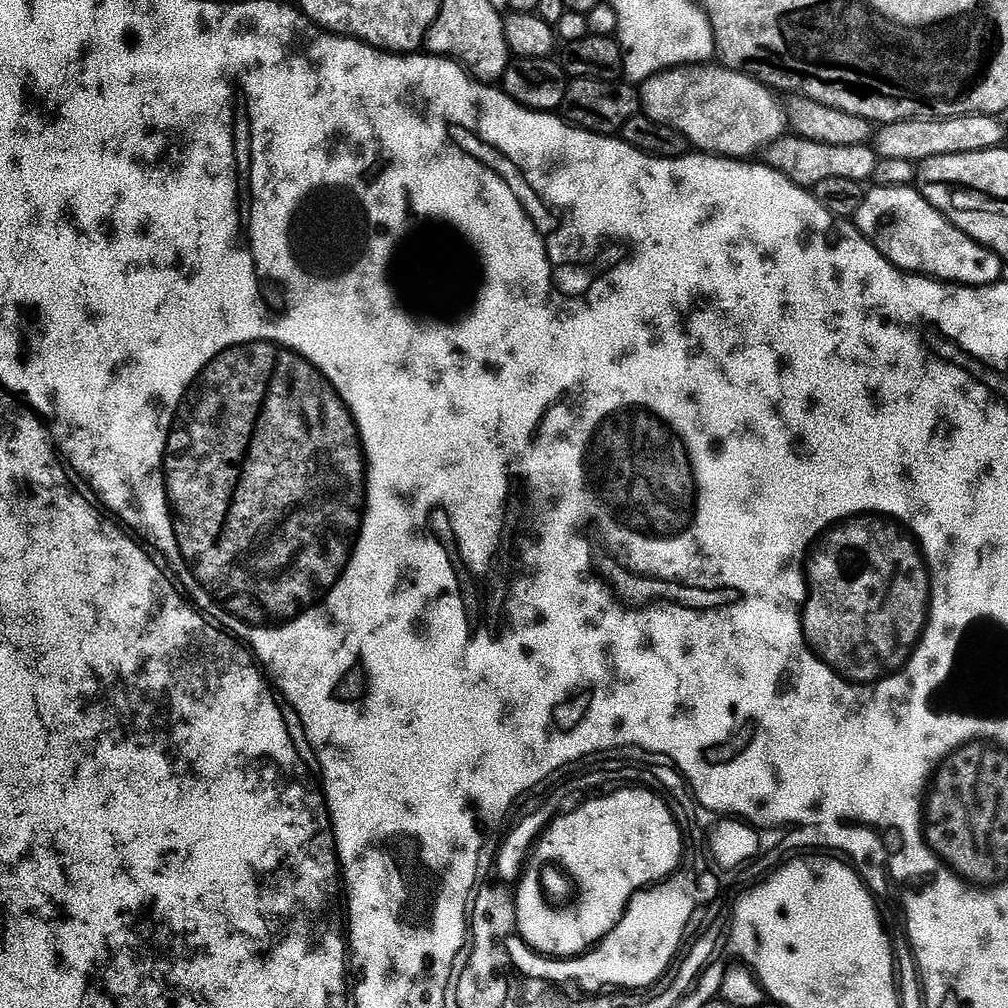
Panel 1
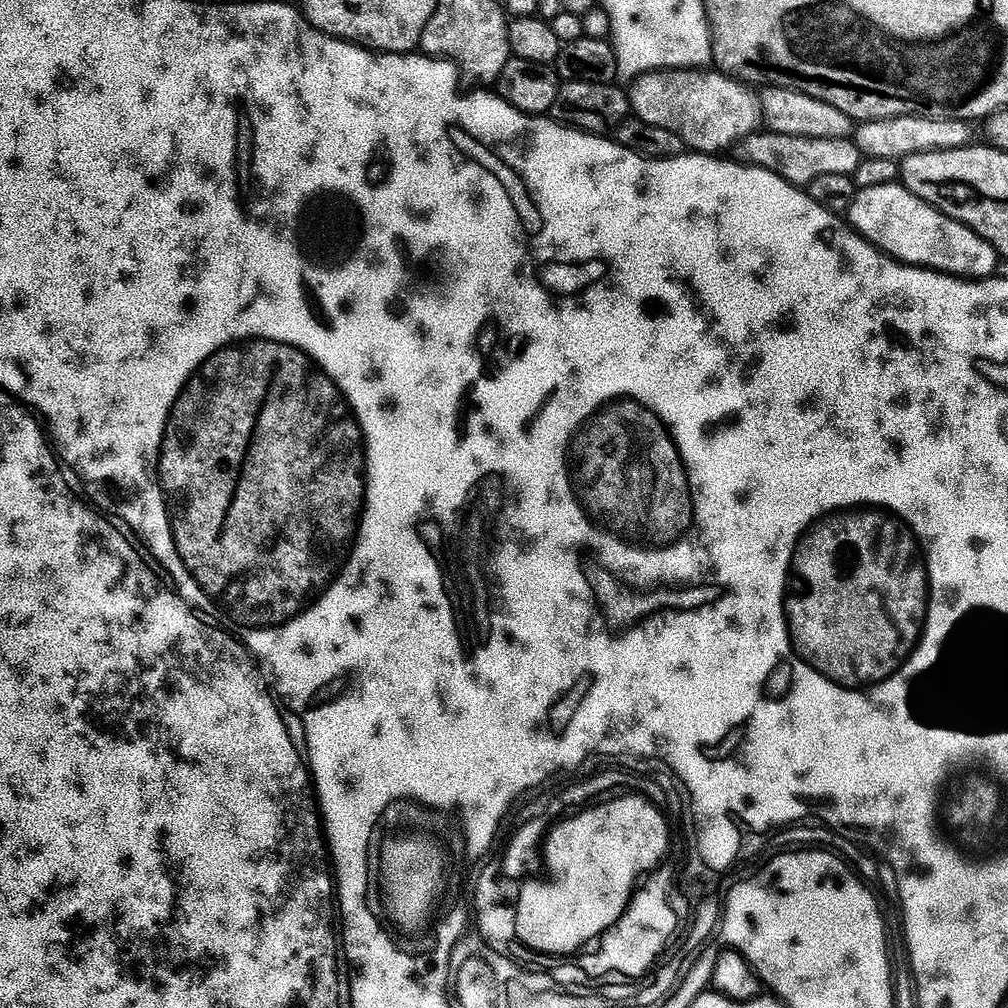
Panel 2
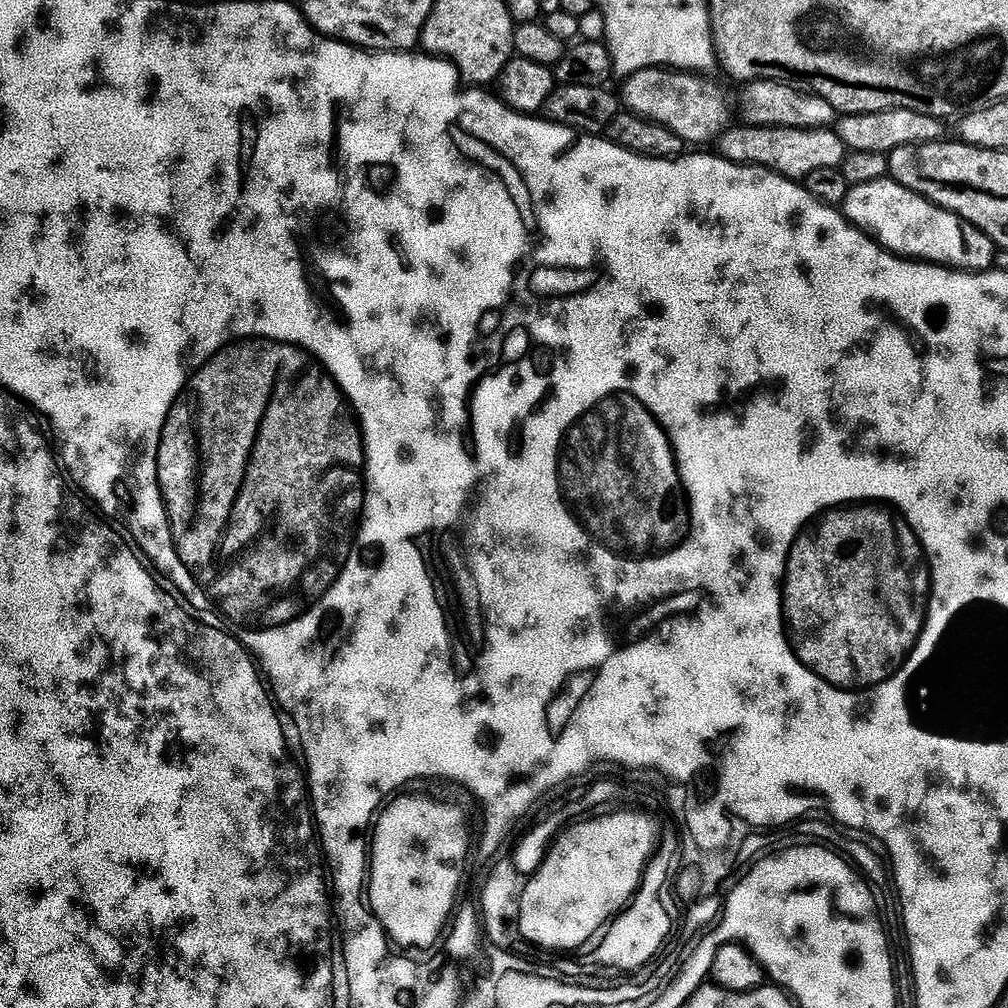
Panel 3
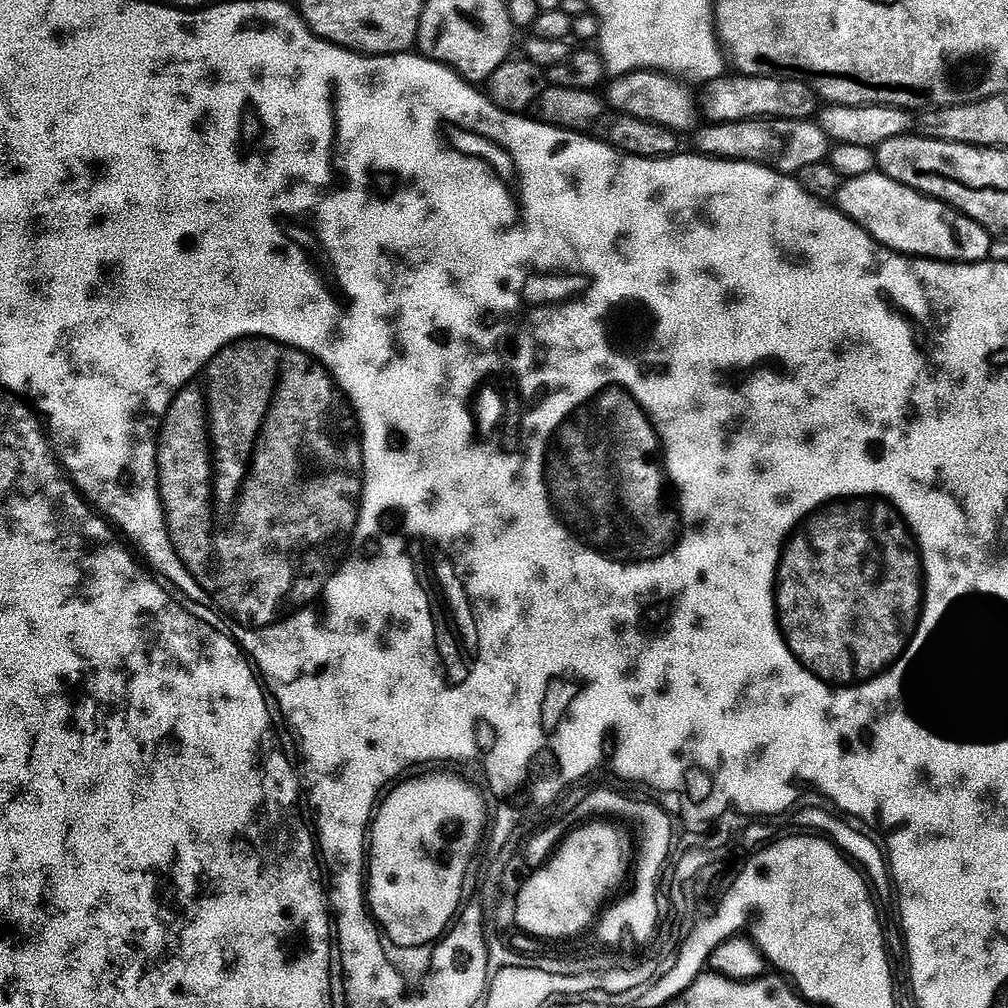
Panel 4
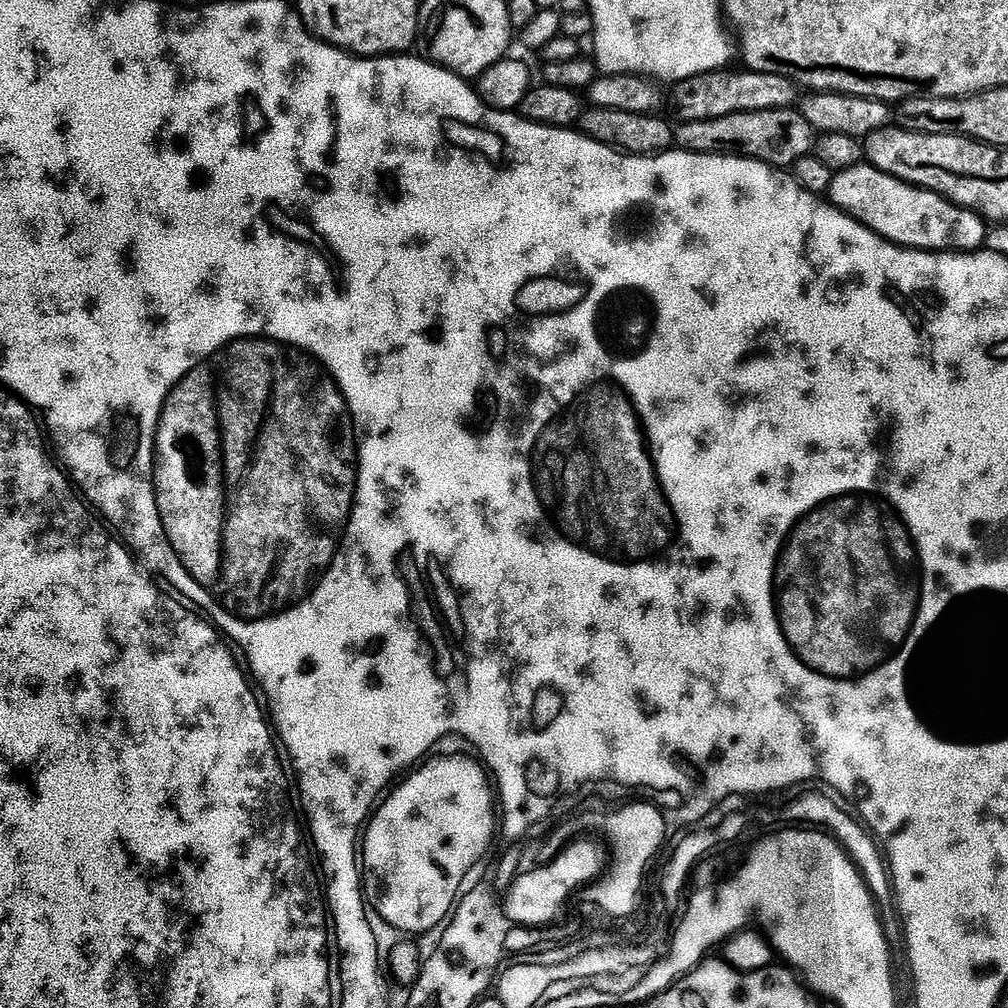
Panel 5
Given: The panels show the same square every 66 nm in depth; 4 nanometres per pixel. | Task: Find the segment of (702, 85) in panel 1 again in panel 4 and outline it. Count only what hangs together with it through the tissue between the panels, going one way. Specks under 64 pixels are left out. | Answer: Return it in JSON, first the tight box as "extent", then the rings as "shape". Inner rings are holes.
{"extent":[606,70,698,134],"shape":[[[641,70],[638,72],[628,72],[624,76],[615,77],[615,79],[611,81],[612,85],[610,85],[611,83],[607,85],[607,88],[608,87],[609,88],[608,88],[608,92],[606,91],[606,100],[607,100],[607,103],[610,105],[611,111],[613,108],[614,110],[613,113],[623,114],[626,116],[633,116],[634,118],[638,118],[639,120],[645,120],[646,122],[650,122],[651,124],[657,124],[658,126],[662,126],[663,128],[671,128],[672,131],[677,134],[683,134],[683,132],[690,131],[691,128],[694,127],[696,124],[696,104],[698,108],[698,100],[697,100],[697,97],[696,97],[696,100],[694,97],[692,97],[691,90],[688,89],[687,86],[684,85],[683,82],[680,80],[683,80],[683,79],[677,78],[675,75],[672,75],[672,74],[665,74],[662,72],[655,71],[655,70]]]}

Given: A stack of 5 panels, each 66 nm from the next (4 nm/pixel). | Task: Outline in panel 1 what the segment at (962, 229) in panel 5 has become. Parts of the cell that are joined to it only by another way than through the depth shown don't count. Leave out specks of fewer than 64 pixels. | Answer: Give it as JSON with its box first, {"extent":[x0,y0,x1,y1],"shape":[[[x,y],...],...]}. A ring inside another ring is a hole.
{"extent":[854,186,1002,288],"shape":[[[876,186],[873,189],[873,192],[869,191],[865,195],[862,206],[854,218],[854,224],[860,235],[867,238],[891,264],[909,274],[923,274],[941,282],[951,282],[957,286],[969,288],[986,288],[1001,279],[1002,261],[1000,257],[985,248],[984,245],[979,244],[977,240],[971,240],[962,230],[953,226],[940,211],[934,206],[930,206],[930,202],[925,200],[915,187],[885,188]]]}

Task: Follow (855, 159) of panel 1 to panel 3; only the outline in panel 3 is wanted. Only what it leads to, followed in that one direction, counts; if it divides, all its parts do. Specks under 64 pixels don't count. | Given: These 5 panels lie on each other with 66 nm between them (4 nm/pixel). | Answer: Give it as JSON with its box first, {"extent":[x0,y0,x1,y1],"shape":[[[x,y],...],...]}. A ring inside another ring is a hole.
{"extent":[718,126,846,182],"shape":[[[759,126],[760,128],[736,128],[731,127],[725,131],[718,142],[719,155],[731,162],[731,164],[743,164],[753,168],[765,168],[778,176],[785,176],[788,180],[797,182],[807,181],[810,174],[816,170],[826,170],[827,168],[840,168],[846,160],[846,149],[842,138],[832,130],[811,130],[808,128],[770,128]]]}

